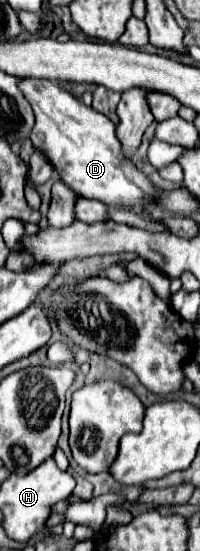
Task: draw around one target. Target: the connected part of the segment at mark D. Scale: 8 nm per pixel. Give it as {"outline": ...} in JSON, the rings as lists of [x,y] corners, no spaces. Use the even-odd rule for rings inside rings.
{"outline":[[[23,79],[19,89],[35,111],[35,127],[29,137],[35,151],[51,161],[57,177],[71,191],[125,209],[135,209],[137,205],[145,207],[151,195],[159,193],[153,189],[151,181],[123,157],[121,143],[115,137],[115,125],[109,117],[83,105],[81,99],[73,97],[55,81]]]}

